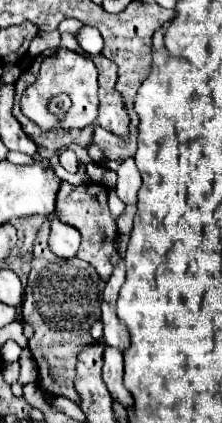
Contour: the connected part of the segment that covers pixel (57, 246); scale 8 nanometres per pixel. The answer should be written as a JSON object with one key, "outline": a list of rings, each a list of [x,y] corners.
{"outline":[[[51,214],[51,236],[49,236],[49,248],[55,256],[73,258],[77,254],[81,242],[81,234],[73,228],[57,220],[57,216]]]}

